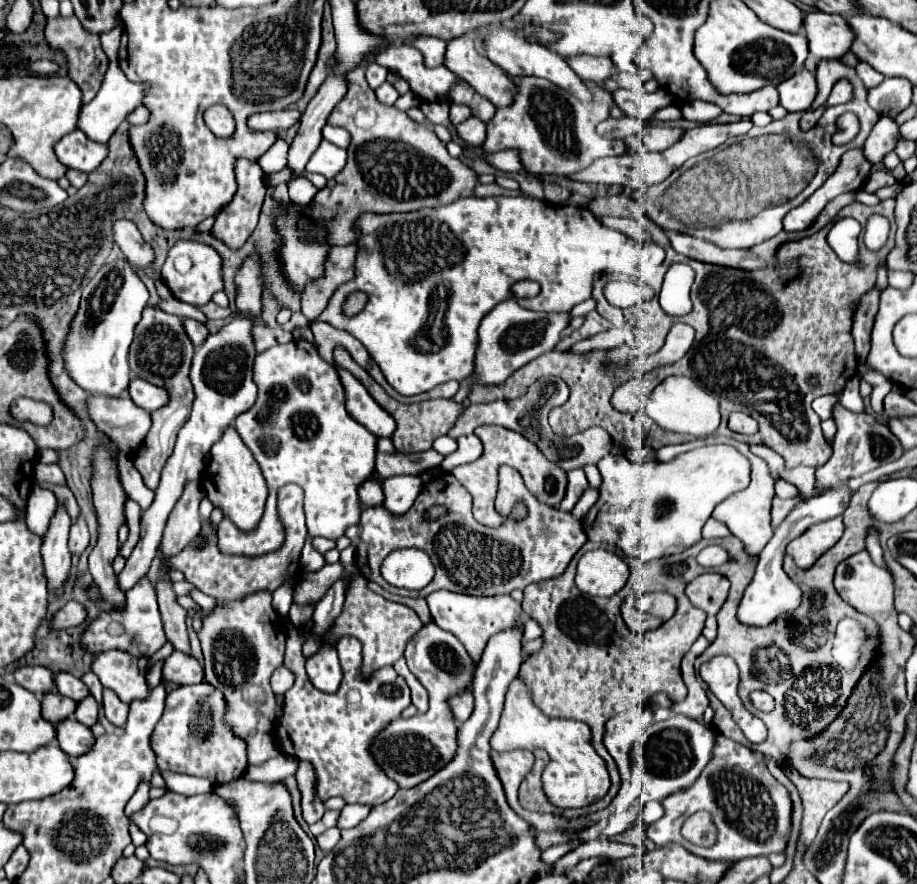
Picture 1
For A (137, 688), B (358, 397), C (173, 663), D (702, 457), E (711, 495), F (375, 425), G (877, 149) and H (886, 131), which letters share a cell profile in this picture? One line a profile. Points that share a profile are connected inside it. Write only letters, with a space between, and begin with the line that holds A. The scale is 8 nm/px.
A
B F
C
D E
G H

